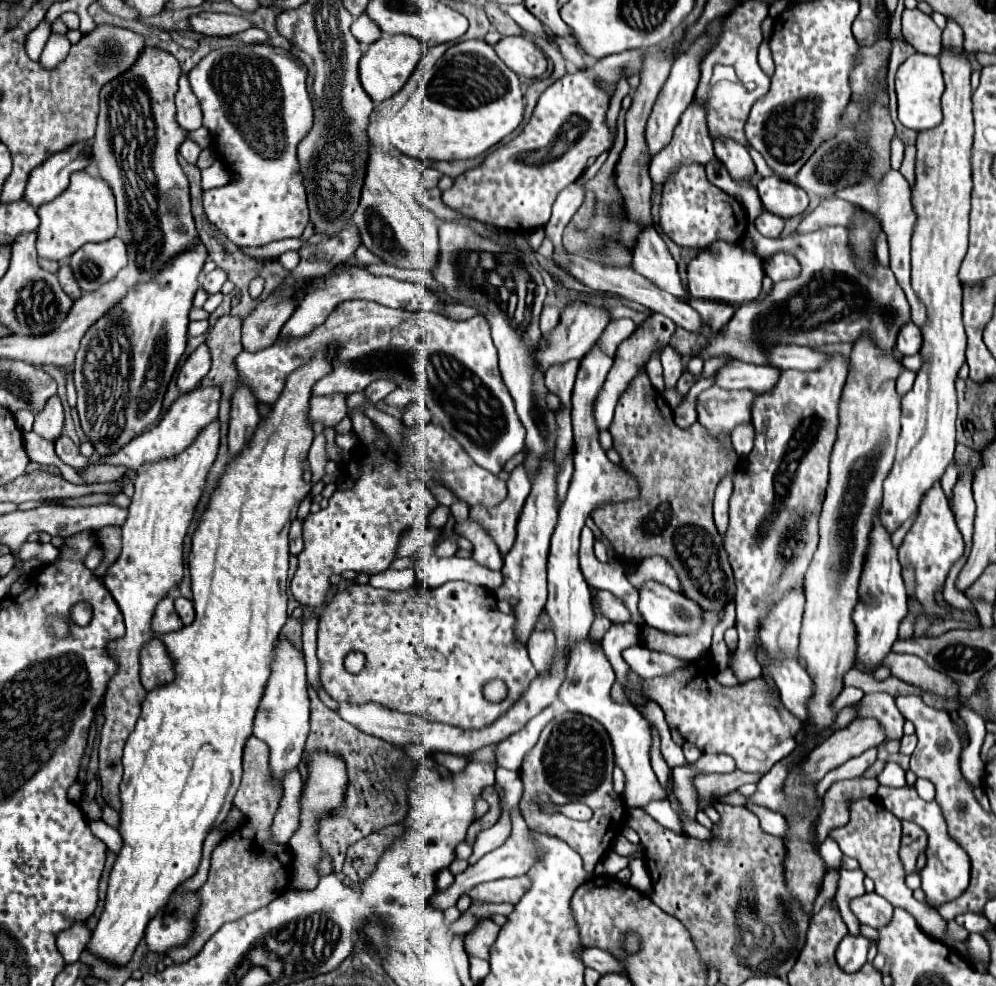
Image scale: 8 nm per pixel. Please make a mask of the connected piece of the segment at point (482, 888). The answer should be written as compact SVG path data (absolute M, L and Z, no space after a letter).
M528 876L500 878L494 882L484 882L472 888L468 894L474 902L508 902L516 904L528 892Z

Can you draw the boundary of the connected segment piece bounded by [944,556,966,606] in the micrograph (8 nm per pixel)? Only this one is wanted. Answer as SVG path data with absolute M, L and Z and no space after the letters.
M962 556L960 562L956 562L956 566L952 566L952 570L948 572L948 578L946 578L946 582L944 582L944 600L946 600L950 606L954 606L954 602L966 602L966 596L964 596L960 590L956 590L956 584L954 584L958 572L960 572L962 566L964 566L964 562L966 562L966 556Z

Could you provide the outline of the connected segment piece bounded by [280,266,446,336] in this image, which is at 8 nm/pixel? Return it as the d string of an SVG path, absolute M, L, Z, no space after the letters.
M354 266L352 270L336 270L336 274L328 276L328 282L324 282L324 286L320 286L320 290L314 290L312 294L306 294L302 298L302 302L298 304L296 312L290 316L290 320L284 324L282 332L284 336L304 336L310 334L312 328L320 326L328 314L344 300L372 300L376 304L388 306L388 308L398 308L398 310L408 310L408 312L438 312L444 314L446 302L434 294L432 290L428 290L422 284L416 282L404 282L404 280L396 280L396 278L388 278L388 276L374 276L370 274L366 268Z

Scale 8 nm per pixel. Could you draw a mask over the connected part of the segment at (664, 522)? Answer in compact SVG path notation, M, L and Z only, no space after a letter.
M646 372L638 374L634 382L630 382L628 390L622 394L616 406L616 414L612 420L612 426L608 428L614 440L614 448L618 448L618 454L622 456L622 468L638 478L640 484L640 496L632 502L620 502L602 506L596 512L592 512L594 524L602 530L602 534L612 542L616 556L620 562L636 562L640 558L648 558L654 554L664 556L676 570L684 594L694 600L700 598L700 606L704 610L716 610L722 612L724 604L728 604L734 596L734 574L728 562L728 554L722 544L722 536L716 532L714 518L712 518L712 500L718 482L724 478L724 474L734 472L738 464L738 456L724 454L724 436L712 438L704 426L698 422L690 428L678 428L672 418L670 406L664 402L662 394L650 384Z

